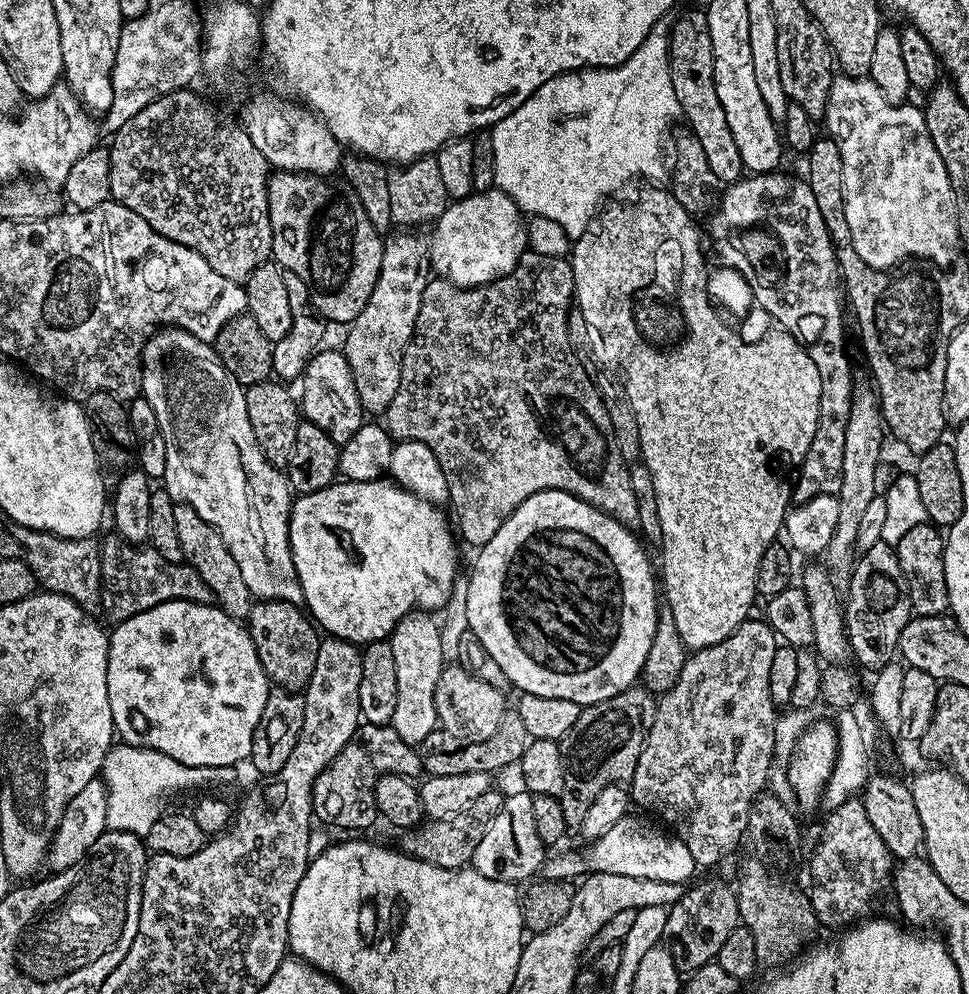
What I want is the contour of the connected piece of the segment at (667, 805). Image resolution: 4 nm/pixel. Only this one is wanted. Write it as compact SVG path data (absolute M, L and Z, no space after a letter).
M749 618L722 642L695 649L685 659L674 686L659 697L652 724L638 754L630 781L630 796L635 807L637 804L653 812L661 825L669 824L675 839L690 850L690 858L694 858L701 869L718 863L723 852L730 851L742 840L752 799L767 785L764 783L776 751L778 712L770 698L770 662L777 647L778 637L771 626L763 619Z

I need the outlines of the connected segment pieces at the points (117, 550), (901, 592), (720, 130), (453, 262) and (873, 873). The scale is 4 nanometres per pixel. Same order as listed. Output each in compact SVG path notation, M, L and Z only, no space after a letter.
M119 534L111 535L100 544L100 608L112 622L142 614L142 610L150 610L155 604L171 600L193 600L195 604L207 604L212 600L210 586L202 582L202 574L198 574L192 564L175 564L162 558L162 554L150 546L137 546Z
M878 543L865 552L860 552L858 559L852 565L852 576L846 589L846 603L843 605L844 626L848 633L848 646L854 660L864 668L879 670L889 663L891 654L900 643L900 635L909 620L913 619L910 598L908 597L907 582L903 576L895 547Z
M707 11L684 12L670 24L668 33L668 61L670 62L670 78L674 86L674 94L680 103L683 119L688 119L690 134L698 138L702 151L706 154L706 163L714 178L718 178L721 185L734 184L745 175L746 169L742 162L742 154L738 154L738 145L734 142L734 134L730 134L730 122L726 122L726 110L722 110L722 102L718 102L718 90L714 82L714 50L710 46L710 26Z
M493 186L484 192L473 191L471 196L452 200L448 209L434 221L430 232L431 271L441 280L448 280L460 288L476 288L480 284L491 284L518 266L520 257L528 248L528 230L520 207L505 192Z
M859 799L842 801L825 818L820 841L808 864L808 872L812 875L810 899L817 921L821 925L829 924L830 927L839 929L867 917L871 913L868 911L875 906L876 899L886 892L886 885L890 880L888 860L890 861L889 850L882 838L878 838L874 826L870 826Z

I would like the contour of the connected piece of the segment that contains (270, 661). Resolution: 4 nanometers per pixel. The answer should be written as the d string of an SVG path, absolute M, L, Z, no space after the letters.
M261 600L253 603L246 627L254 642L254 650L258 650L258 662L262 662L262 670L275 687L285 688L287 692L300 692L308 687L310 674L314 674L314 662L318 662L318 646L322 636L309 613L301 605L281 600Z

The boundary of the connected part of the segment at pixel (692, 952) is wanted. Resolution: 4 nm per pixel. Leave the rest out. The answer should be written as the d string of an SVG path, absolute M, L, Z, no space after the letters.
M704 880L701 884L695 884L668 908L666 922L667 939L672 939L672 956L676 960L676 967L684 974L694 973L702 966L713 963L718 950L726 946L726 938L730 938L732 931L740 924L740 911L731 883L728 885L720 880Z

